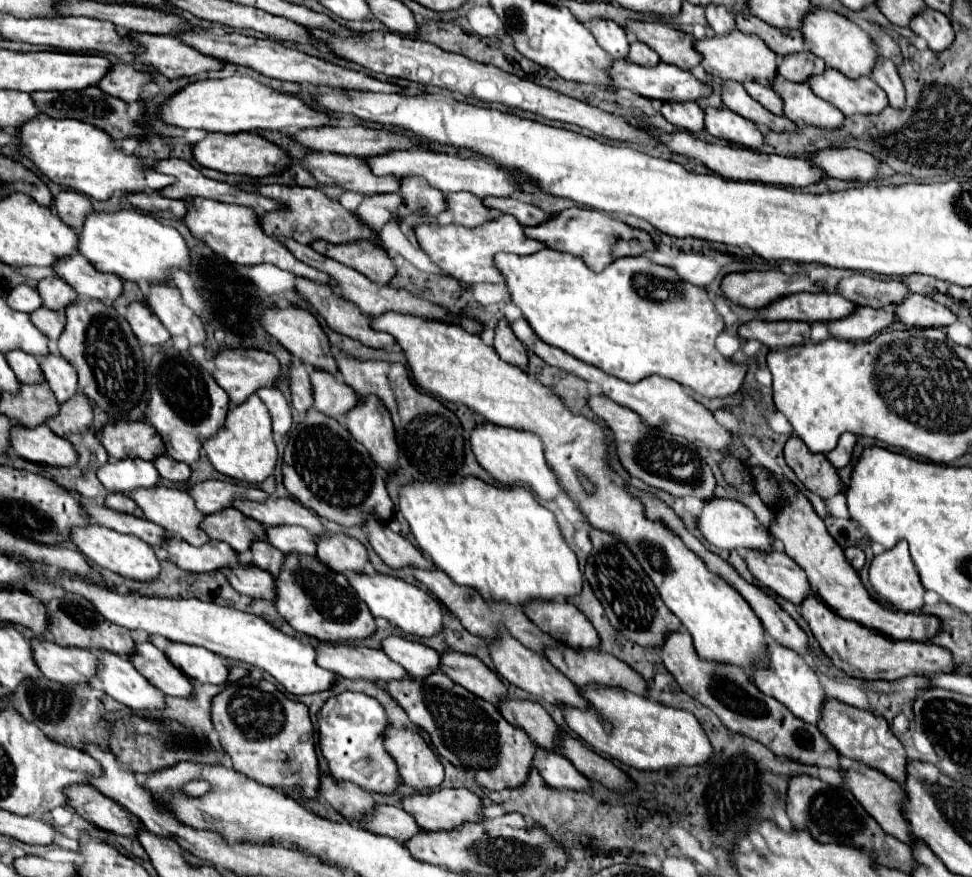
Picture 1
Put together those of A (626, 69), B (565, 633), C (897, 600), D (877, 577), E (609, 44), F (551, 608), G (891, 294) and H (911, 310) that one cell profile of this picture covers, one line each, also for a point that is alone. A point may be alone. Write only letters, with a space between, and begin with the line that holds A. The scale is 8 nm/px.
A
B F
C D
E
G
H

